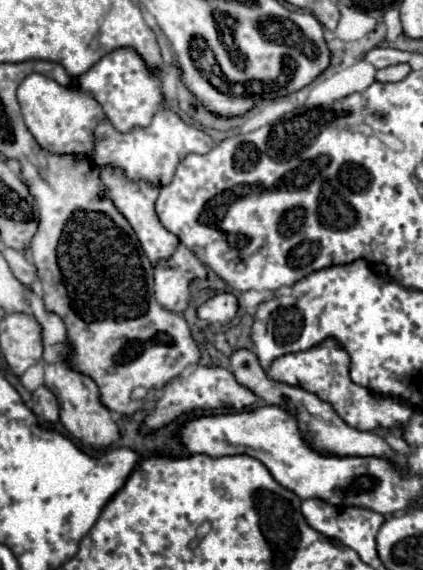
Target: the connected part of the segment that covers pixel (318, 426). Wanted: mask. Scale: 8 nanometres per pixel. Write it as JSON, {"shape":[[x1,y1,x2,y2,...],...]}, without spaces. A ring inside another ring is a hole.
{"shape":[[238,350,238,352,234,352,232,358,230,358,230,364,232,364,232,372,234,372,236,380,244,388,252,390,266,404,280,406,280,408,284,408,288,414,292,414,296,418,304,442,314,452,320,452,322,456,376,456,376,458,384,458,384,460,394,460,396,458,396,452,390,448,390,444,384,438,380,438,374,432,362,432,362,430,350,428,334,412,334,408,328,402,320,400,316,394,310,394,310,392,306,392,302,388,296,388,296,386,288,386,288,384,270,380,266,376,266,372,260,368,258,358,250,350]]}

